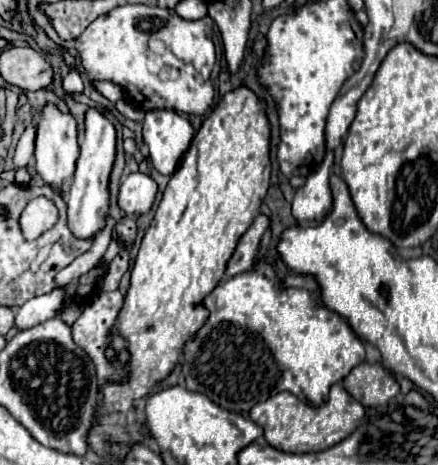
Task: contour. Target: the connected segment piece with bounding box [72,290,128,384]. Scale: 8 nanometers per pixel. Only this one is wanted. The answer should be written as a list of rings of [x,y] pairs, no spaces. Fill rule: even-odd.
[[[114,290],[114,292],[98,292],[98,298],[92,298],[92,300],[84,306],[80,318],[78,318],[78,320],[74,322],[74,326],[72,326],[74,342],[76,342],[80,348],[84,348],[84,350],[88,352],[88,356],[94,360],[94,366],[96,366],[98,382],[100,382],[100,384],[106,382],[106,380],[118,380],[118,378],[124,376],[122,364],[128,360],[126,344],[124,344],[124,340],[122,340],[120,336],[114,336],[114,334],[112,334],[112,328],[116,326],[118,312],[120,312],[122,304],[124,304],[124,296],[122,296],[120,290]],[[108,344],[112,344],[114,350],[118,352],[116,362],[108,362],[106,356],[104,356],[104,348],[106,348]]]

